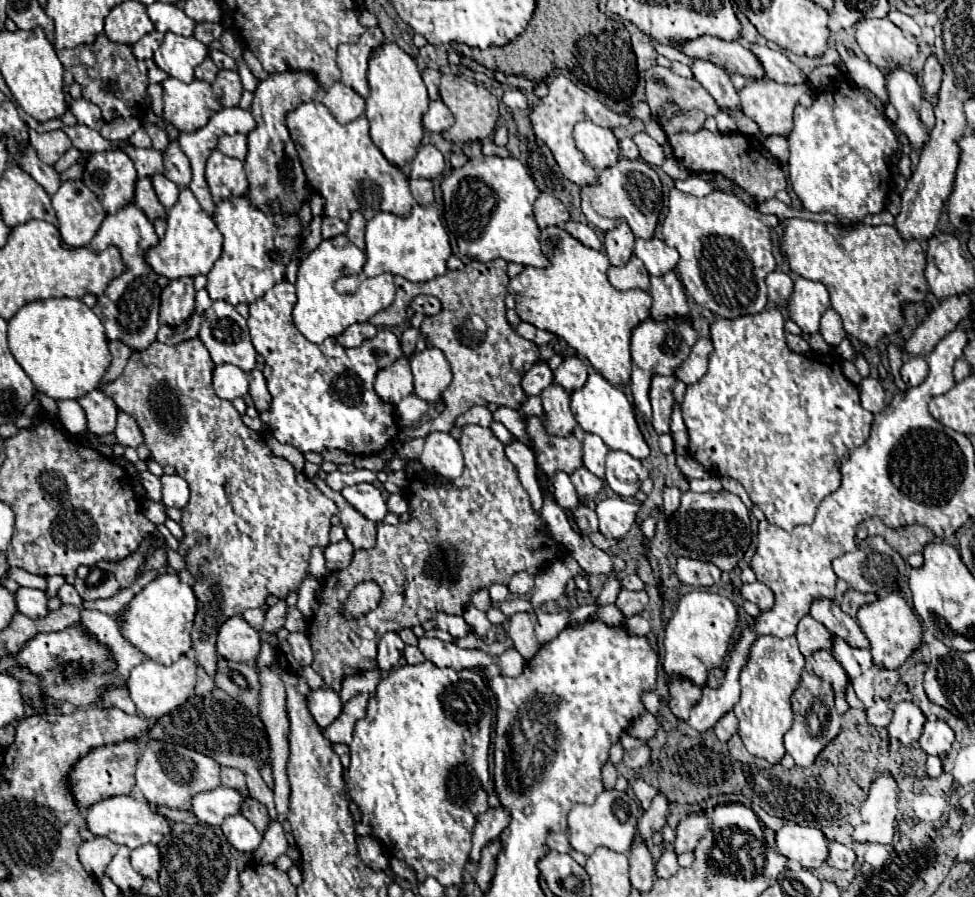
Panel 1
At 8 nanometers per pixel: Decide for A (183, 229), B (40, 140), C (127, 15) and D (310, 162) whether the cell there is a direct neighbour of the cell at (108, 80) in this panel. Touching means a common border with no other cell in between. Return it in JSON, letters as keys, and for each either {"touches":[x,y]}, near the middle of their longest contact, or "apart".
{"A":"apart","B":"apart","C":{"touches":[115,42]},"D":"apart"}

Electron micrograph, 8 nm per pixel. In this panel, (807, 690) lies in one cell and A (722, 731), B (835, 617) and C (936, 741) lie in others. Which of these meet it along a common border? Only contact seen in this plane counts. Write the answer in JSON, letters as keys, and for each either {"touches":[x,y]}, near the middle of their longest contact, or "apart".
{"A":"apart","B":"apart","C":"apart"}

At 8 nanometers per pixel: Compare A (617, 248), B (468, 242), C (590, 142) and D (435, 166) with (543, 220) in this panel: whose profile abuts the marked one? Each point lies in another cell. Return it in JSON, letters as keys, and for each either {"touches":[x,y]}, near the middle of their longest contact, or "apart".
{"A":"apart","B":{"touches":[533,212]},"C":"apart","D":"apart"}

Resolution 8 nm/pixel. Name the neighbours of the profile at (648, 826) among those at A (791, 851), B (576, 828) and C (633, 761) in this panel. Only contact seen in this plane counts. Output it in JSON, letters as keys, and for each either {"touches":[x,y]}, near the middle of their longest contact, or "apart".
{"A":"apart","B":{"touches":[636,824]},"C":"apart"}

